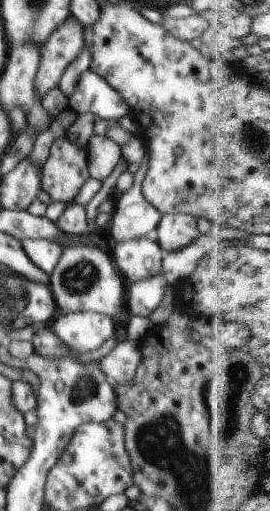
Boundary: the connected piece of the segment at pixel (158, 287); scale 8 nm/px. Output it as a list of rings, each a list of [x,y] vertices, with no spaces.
[[[160,273],[151,279],[126,285],[125,304],[132,316],[150,316],[160,306],[166,284],[163,273]]]

